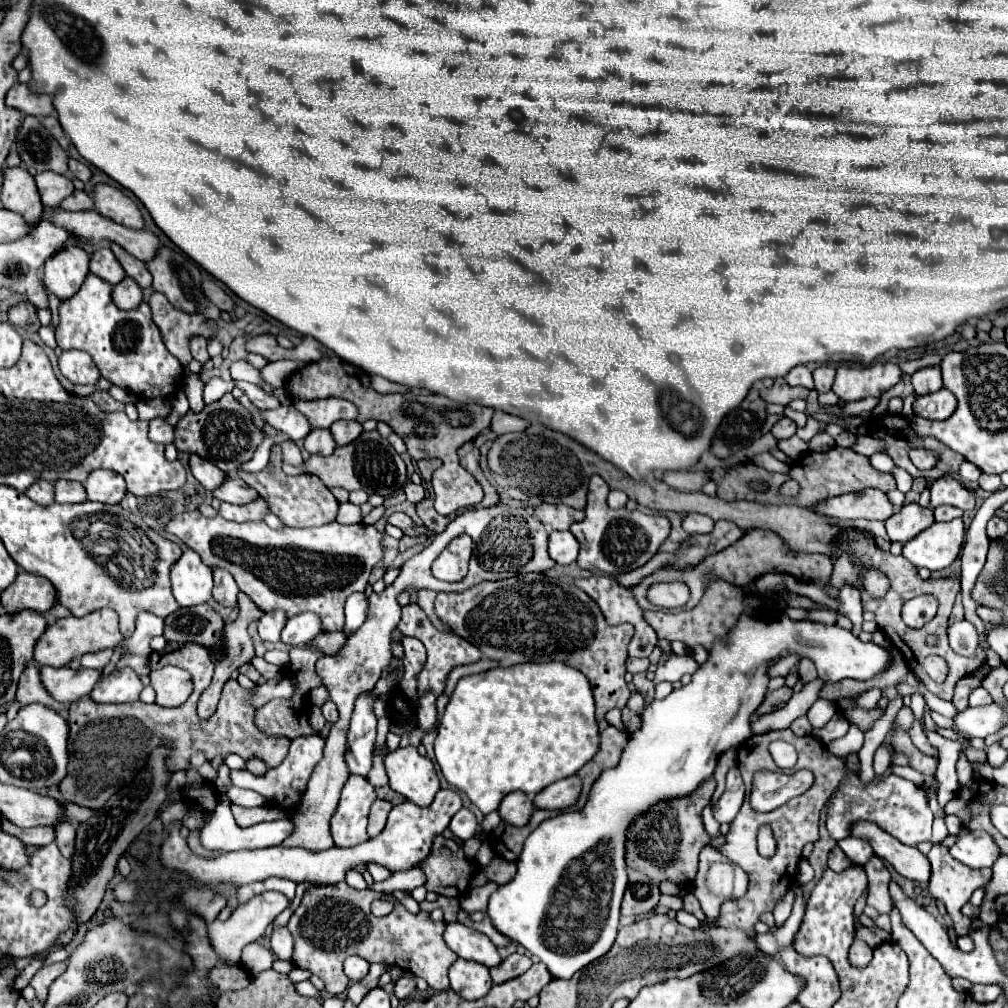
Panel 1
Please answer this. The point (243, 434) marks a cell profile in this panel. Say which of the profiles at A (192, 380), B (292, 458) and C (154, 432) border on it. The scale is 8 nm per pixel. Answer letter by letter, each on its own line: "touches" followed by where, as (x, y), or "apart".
A: touches (198, 410)
B: apart
C: touches (175, 434)

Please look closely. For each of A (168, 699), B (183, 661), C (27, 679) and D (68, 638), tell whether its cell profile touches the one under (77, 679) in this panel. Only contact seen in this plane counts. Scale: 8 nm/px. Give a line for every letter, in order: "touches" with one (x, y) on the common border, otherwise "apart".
A: apart
B: touches (77, 699)
C: touches (47, 690)
D: touches (53, 666)

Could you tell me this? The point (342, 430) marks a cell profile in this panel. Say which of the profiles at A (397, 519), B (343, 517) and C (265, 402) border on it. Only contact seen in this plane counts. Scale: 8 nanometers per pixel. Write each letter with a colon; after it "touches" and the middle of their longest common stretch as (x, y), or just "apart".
A: apart
B: apart
C: apart

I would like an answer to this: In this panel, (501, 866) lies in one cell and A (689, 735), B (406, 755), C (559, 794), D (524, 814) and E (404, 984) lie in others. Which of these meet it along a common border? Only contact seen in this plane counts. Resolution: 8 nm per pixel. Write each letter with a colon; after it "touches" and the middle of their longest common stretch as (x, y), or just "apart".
A: touches (512, 877)
B: apart
C: apart
D: apart
E: apart

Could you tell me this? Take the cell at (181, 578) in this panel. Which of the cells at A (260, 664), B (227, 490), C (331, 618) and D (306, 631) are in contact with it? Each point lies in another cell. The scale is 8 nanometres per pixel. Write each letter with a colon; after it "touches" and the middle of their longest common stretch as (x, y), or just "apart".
A: apart
B: apart
C: touches (200, 558)
D: apart

